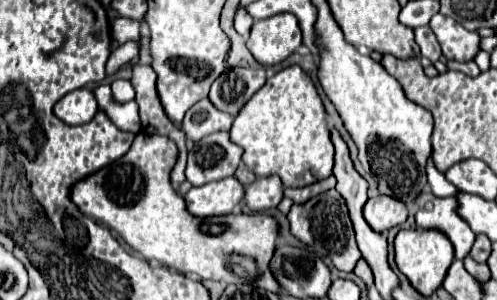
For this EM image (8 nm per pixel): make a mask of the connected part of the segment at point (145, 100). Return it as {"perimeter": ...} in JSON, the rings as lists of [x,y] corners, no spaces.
{"perimeter":[[[134,65],[132,71],[132,87],[136,91],[136,103],[139,107],[139,116],[142,119],[142,129],[146,133],[158,133],[158,135],[166,135],[170,137],[176,145],[178,145],[178,161],[170,173],[172,177],[172,185],[178,187],[180,183],[186,181],[184,169],[186,169],[186,137],[180,131],[178,125],[174,125],[158,99],[156,93],[156,73],[152,71],[152,67],[148,65]]]}

